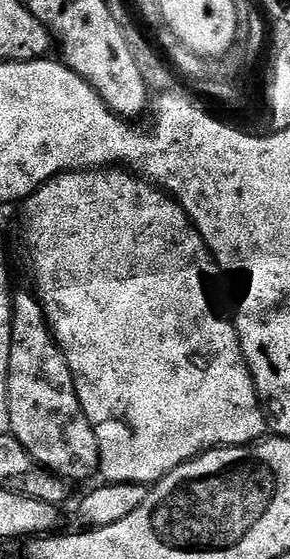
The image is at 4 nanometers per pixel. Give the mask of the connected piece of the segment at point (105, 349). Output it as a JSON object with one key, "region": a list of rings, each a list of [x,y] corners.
{"region":[[[87,169],[85,171],[65,171],[63,175],[55,175],[49,179],[40,190],[34,192],[29,199],[25,200],[26,207],[26,247],[30,250],[30,267],[34,270],[33,290],[36,292],[38,302],[42,304],[42,312],[46,315],[46,320],[50,322],[50,329],[54,332],[54,340],[64,353],[68,361],[68,369],[72,369],[72,377],[76,385],[76,393],[80,397],[80,405],[88,417],[88,421],[94,426],[96,441],[100,445],[100,475],[107,483],[141,483],[143,485],[153,485],[158,480],[163,479],[170,471],[175,471],[182,463],[187,463],[195,455],[201,455],[203,451],[209,451],[215,447],[244,447],[255,441],[261,440],[268,431],[268,420],[266,412],[262,409],[262,403],[258,400],[258,390],[254,384],[252,373],[246,364],[246,358],[242,352],[242,346],[238,340],[238,333],[234,329],[234,324],[229,318],[226,319],[214,308],[214,295],[210,292],[210,267],[212,271],[212,256],[206,247],[206,242],[200,237],[200,233],[190,222],[190,218],[184,213],[184,209],[178,204],[178,200],[167,195],[165,191],[154,186],[153,183],[131,173],[126,169]]]}

